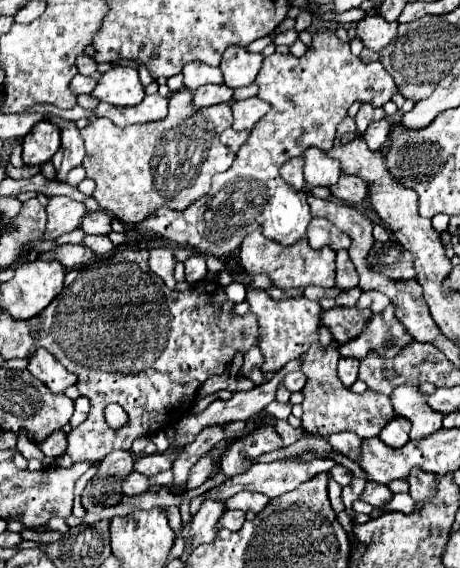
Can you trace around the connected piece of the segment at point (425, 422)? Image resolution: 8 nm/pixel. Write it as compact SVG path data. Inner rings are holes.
M400 385L392 391L390 395L392 407L396 415L402 415L412 421L412 431L410 439L422 439L426 435L432 435L434 431L442 429L442 419L444 415L434 411L426 395L416 387L416 385Z

